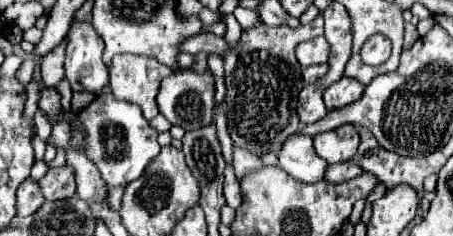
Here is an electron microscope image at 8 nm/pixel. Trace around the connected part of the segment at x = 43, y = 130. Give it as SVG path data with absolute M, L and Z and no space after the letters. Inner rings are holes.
M41 110L35 114L35 122L37 122L37 136L39 136L43 142L47 142L47 140L49 140L49 136L51 136L51 126L47 124L47 120L45 120L41 114L43 114Z

